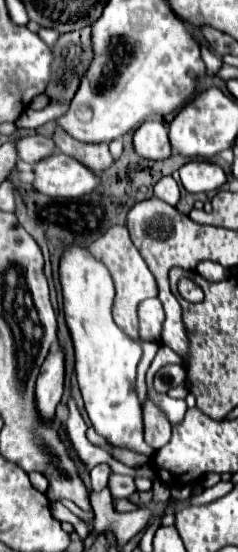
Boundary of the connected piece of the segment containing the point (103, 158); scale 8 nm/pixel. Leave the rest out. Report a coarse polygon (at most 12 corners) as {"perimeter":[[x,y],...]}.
{"perimeter":[[56,126],[54,142],[98,174],[114,162],[106,142],[78,142]]}

